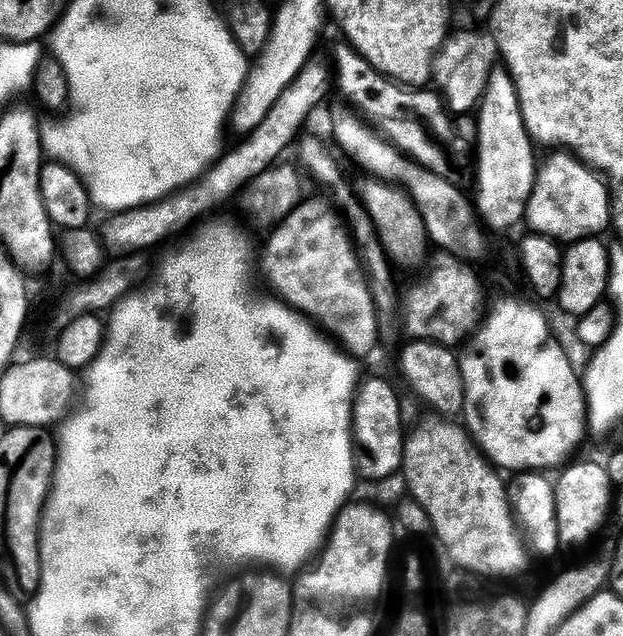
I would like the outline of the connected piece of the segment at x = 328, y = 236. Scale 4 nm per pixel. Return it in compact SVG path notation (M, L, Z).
M301 200L289 217L275 226L272 238L262 253L262 273L268 276L272 284L271 292L285 305L300 310L305 317L326 330L345 353L363 359L375 351L381 344L378 331L378 319L374 311L374 299L368 286L368 274L360 262L360 255L354 244L351 232L343 224L323 225L324 205L320 201Z

